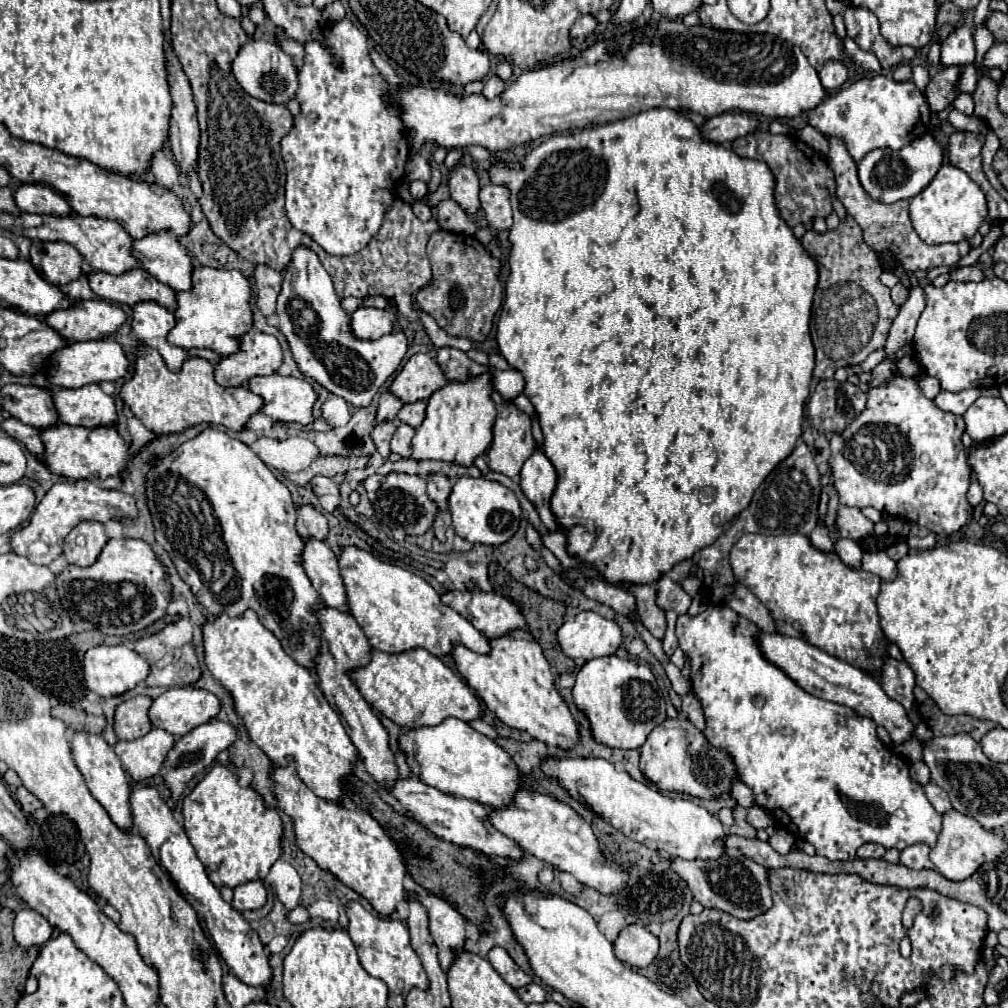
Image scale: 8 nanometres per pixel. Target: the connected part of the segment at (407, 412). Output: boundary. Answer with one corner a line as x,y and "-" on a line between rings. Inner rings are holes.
413,402
413,404
405,404
403,410
399,412
399,420
403,424
409,424
413,428
419,428
421,422
425,420
425,410
427,410
427,402

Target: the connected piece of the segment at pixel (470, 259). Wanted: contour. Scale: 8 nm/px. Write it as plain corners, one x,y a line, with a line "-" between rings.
437,230
431,234
427,256
433,268
433,278
427,288
419,290
415,298
417,306
435,318
447,334
463,336
477,344
485,342
503,300
503,288
497,278
501,262
493,258
475,236
447,230

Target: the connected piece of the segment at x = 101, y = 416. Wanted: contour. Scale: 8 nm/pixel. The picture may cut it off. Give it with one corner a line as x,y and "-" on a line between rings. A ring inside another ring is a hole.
83,386
79,390
59,388
53,392
53,402
63,424
71,426
115,426
115,402
99,386

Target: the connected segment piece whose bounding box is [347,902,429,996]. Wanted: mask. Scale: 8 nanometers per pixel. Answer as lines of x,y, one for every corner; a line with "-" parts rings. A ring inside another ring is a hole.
351,902
347,906
347,916
349,916
347,932
353,940
353,944
357,946
359,962
367,970
367,974
383,980
389,986
389,992
393,992
393,994
405,996
405,994
409,994
411,988
429,990
427,974
423,970
423,964
421,964
419,956
411,948
409,930
407,930
405,924
401,924
397,920
391,920
391,918
379,918
375,914
367,912
357,902

